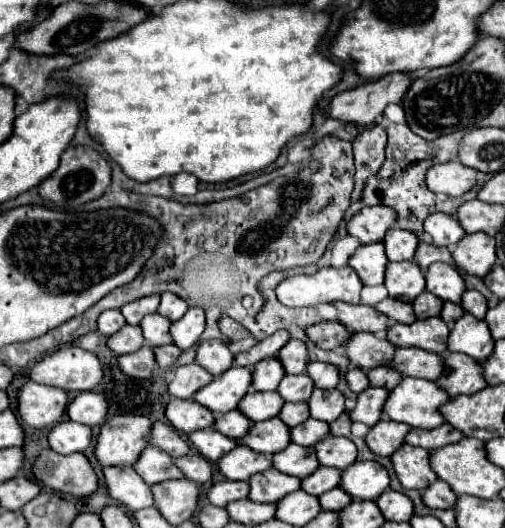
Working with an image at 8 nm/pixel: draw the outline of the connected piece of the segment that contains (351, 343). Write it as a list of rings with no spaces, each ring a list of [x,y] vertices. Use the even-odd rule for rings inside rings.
[[[354,333],[346,343],[346,357],[360,369],[370,371],[378,365],[388,365],[390,357],[394,355],[394,345],[386,339],[378,339],[372,333]]]

